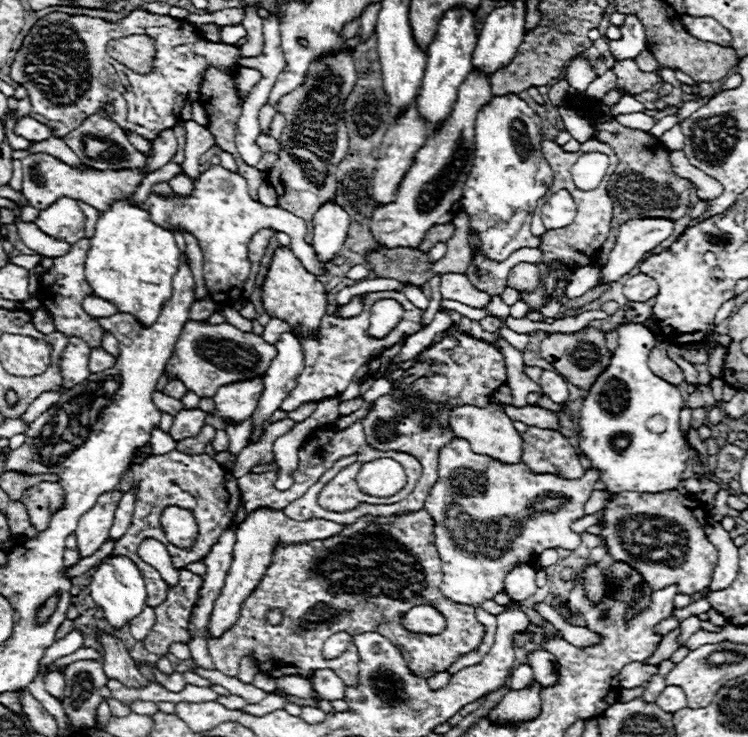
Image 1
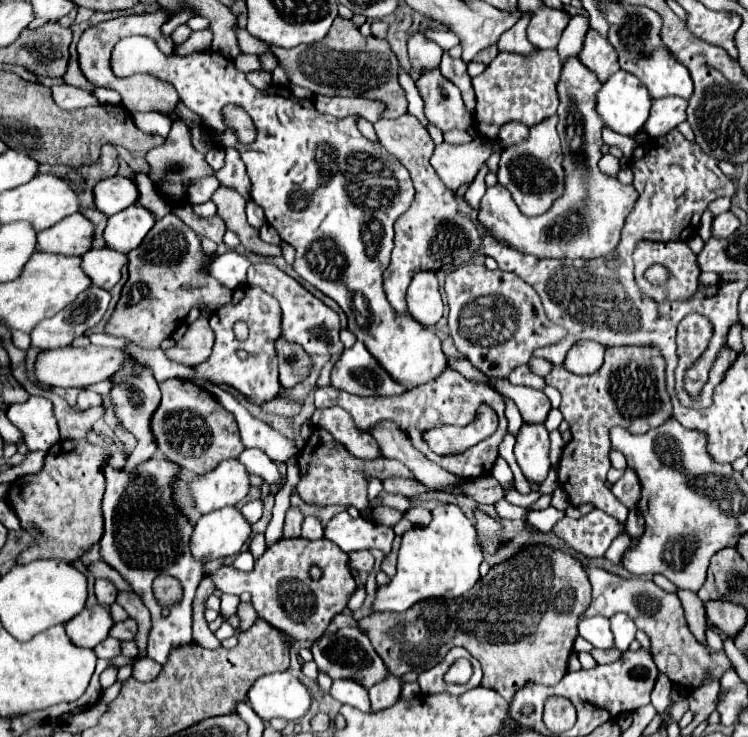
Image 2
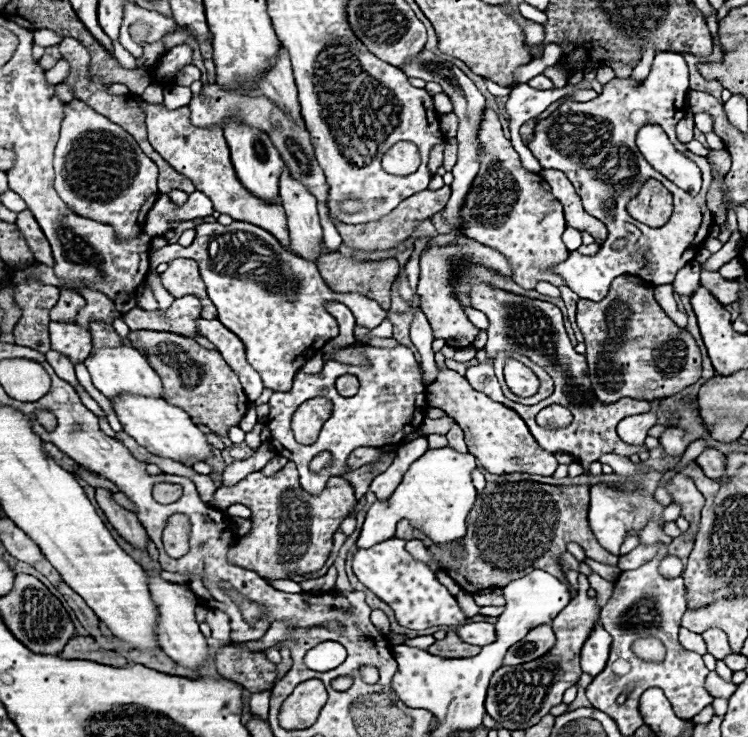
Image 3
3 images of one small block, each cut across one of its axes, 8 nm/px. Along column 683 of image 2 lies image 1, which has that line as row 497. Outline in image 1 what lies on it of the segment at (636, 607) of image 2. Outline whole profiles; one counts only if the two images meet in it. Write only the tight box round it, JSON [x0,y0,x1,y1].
[598,490,716,594]

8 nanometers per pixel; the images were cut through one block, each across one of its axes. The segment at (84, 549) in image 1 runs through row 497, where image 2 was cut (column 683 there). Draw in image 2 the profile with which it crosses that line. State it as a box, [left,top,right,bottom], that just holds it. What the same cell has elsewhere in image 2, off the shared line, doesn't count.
[642,96,688,138]

